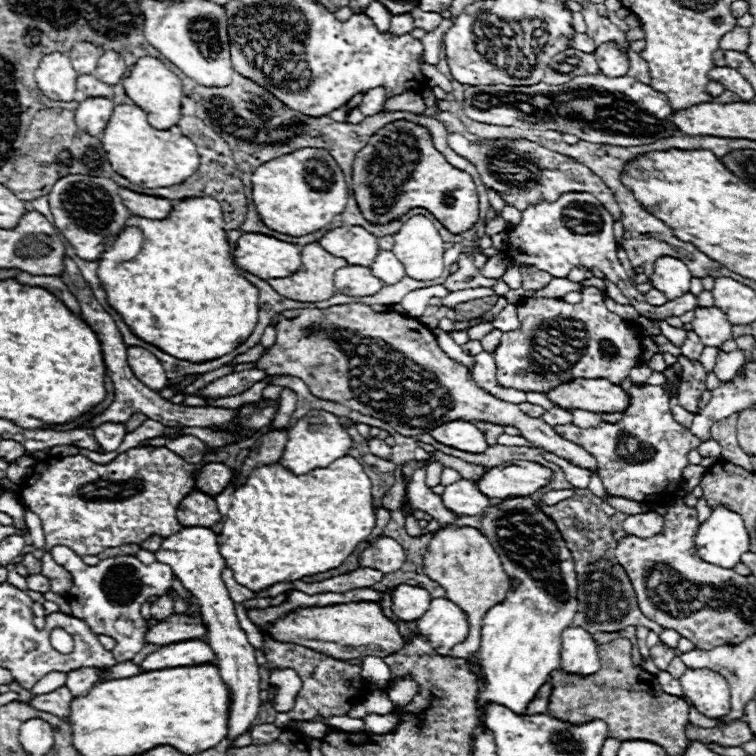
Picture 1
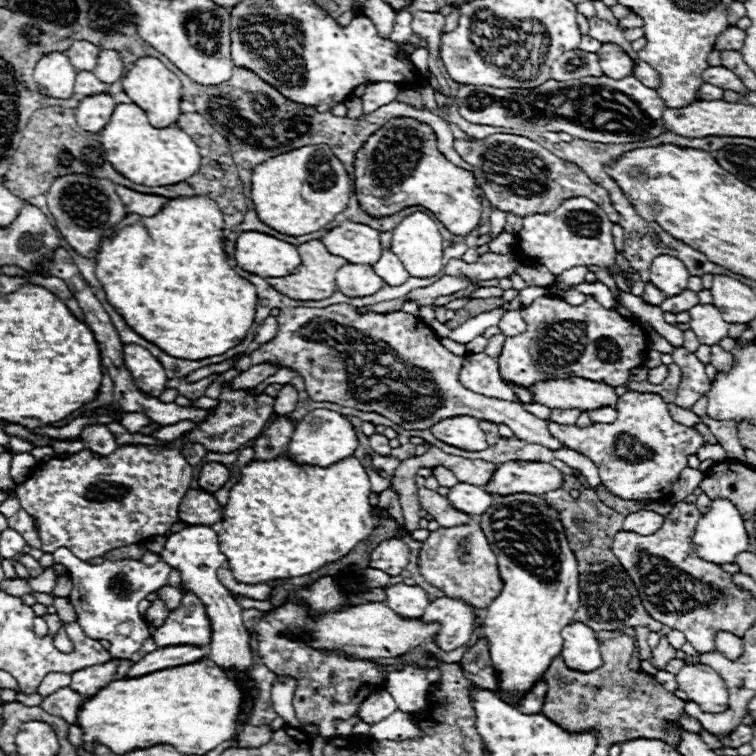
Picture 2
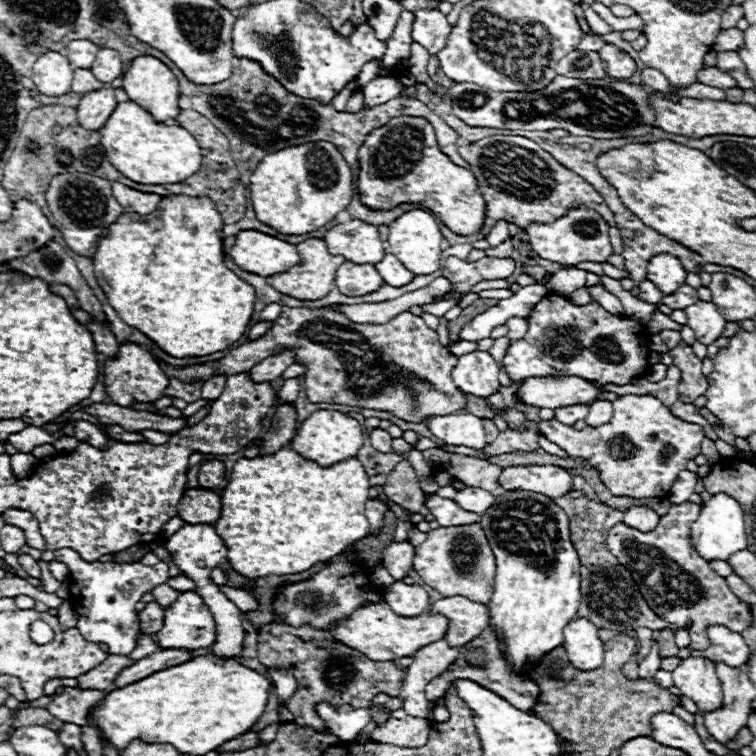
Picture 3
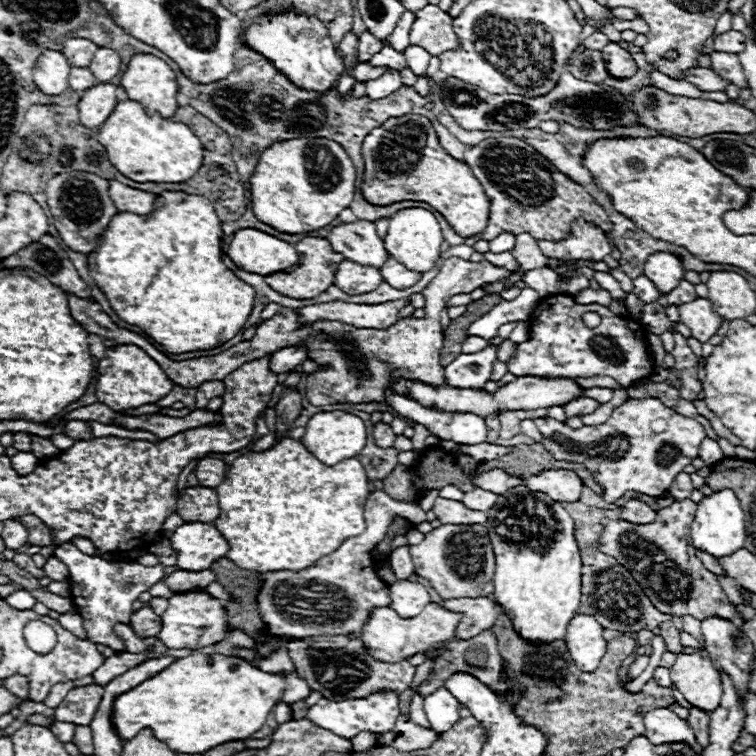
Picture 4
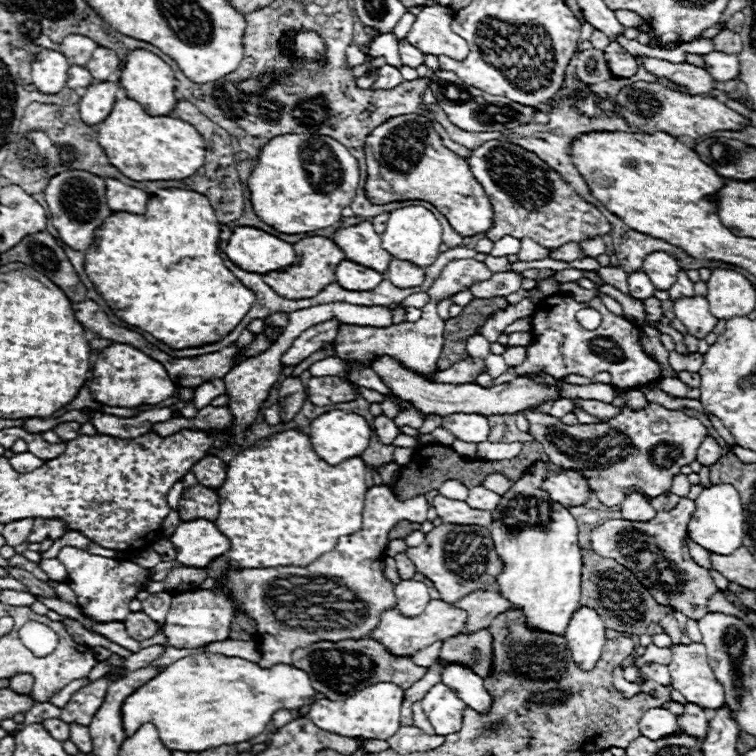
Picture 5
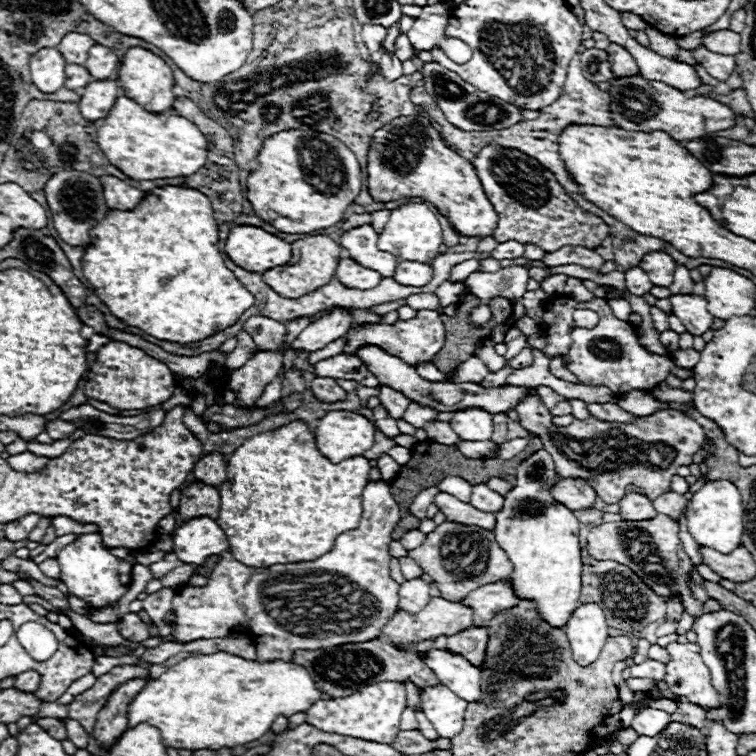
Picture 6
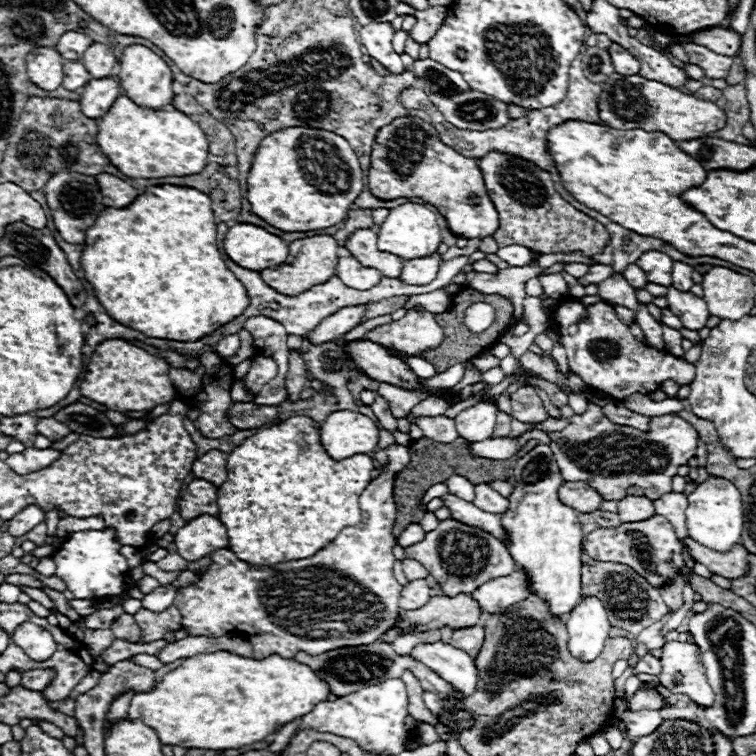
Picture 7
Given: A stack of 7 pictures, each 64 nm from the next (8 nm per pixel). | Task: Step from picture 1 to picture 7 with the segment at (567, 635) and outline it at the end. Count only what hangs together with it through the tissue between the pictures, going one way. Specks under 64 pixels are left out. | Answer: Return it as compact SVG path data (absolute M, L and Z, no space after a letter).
M584 598L564 620L568 630L568 650L582 662L592 662L602 652L610 622L598 598Z

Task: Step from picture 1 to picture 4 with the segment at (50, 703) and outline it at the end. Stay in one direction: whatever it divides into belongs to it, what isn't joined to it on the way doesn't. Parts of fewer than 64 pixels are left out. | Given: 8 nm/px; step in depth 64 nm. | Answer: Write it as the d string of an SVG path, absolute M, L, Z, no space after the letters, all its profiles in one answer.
M90 684L90 686L80 686L74 688L66 694L66 698L60 702L60 706L54 708L54 718L62 722L72 722L72 724L90 724L96 708L100 706L104 688Z

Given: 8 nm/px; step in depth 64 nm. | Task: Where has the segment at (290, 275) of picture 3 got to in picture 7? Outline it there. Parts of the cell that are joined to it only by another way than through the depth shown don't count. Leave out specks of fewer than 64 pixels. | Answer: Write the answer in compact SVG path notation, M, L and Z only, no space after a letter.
M312 236L312 238L302 238L302 240L294 240L290 242L290 256L284 264L266 268L260 272L262 280L278 290L280 294L288 294L288 296L298 296L306 290L310 290L316 284L326 282L328 278L332 278L336 274L336 264L338 264L338 242L332 236Z

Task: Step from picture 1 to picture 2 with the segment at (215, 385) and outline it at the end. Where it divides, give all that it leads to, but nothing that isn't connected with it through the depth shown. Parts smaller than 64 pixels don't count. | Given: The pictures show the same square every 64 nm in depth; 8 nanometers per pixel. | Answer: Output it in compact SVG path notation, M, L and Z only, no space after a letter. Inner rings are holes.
M270 364L252 366L252 368L248 368L246 372L240 372L236 378L228 380L228 382L224 384L224 388L226 388L226 386L232 386L234 390L242 390L242 388L248 390L248 388L254 388L254 386L258 386L262 380L266 380L268 376L272 376L276 370L278 370L278 368L274 368L274 366L270 366ZM264 366L268 366L268 368L264 368Z

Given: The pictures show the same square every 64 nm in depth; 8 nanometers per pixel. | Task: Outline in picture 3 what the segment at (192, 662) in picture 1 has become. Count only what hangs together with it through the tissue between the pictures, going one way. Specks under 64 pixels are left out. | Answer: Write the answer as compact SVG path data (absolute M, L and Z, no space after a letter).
M166 648L166 650L158 650L138 662L134 662L130 668L124 668L118 678L114 680L116 686L126 686L130 682L136 682L136 680L142 680L154 672L160 672L164 668L170 668L170 666L178 666L186 660L190 660L192 654L190 650L184 650L184 648Z

